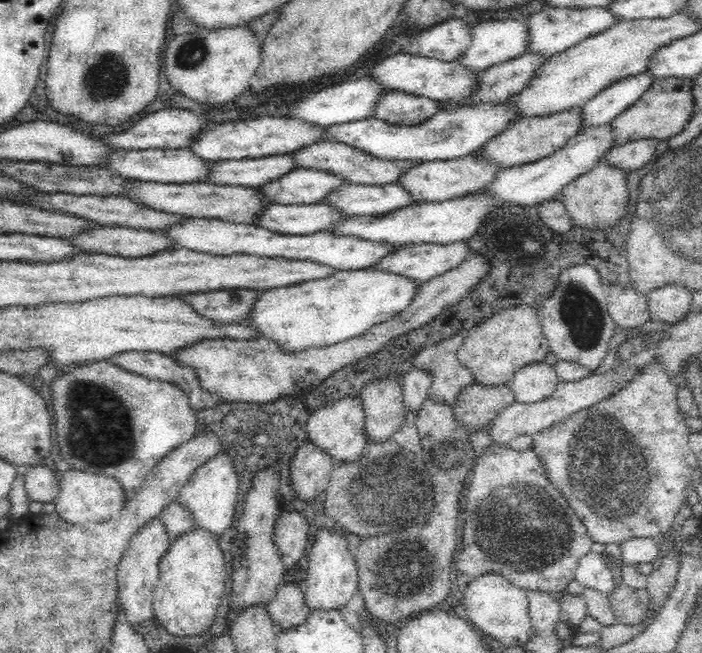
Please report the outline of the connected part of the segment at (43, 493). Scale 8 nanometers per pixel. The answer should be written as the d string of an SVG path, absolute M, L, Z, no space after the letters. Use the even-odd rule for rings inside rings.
M43 464L30 466L25 475L27 497L34 502L50 502L60 491L59 479L56 474Z

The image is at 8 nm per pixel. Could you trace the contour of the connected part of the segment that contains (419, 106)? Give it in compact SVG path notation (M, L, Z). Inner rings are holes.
M390 91L377 102L375 117L387 123L400 126L421 125L441 108L439 102L402 91Z

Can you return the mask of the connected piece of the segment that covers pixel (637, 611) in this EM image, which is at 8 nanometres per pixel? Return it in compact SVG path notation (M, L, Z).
M617 577L612 594L609 594L611 607L616 617L616 622L625 625L634 625L644 616L648 609L650 595L646 589L632 589L622 584Z

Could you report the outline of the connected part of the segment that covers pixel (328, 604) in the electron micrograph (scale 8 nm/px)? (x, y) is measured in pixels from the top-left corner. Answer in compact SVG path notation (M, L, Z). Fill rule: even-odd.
M325 530L317 534L312 552L309 556L309 565L306 578L298 583L304 593L304 603L310 612L315 610L338 610L346 606L352 595L358 592L358 575L354 554L350 552L348 539L337 532Z

